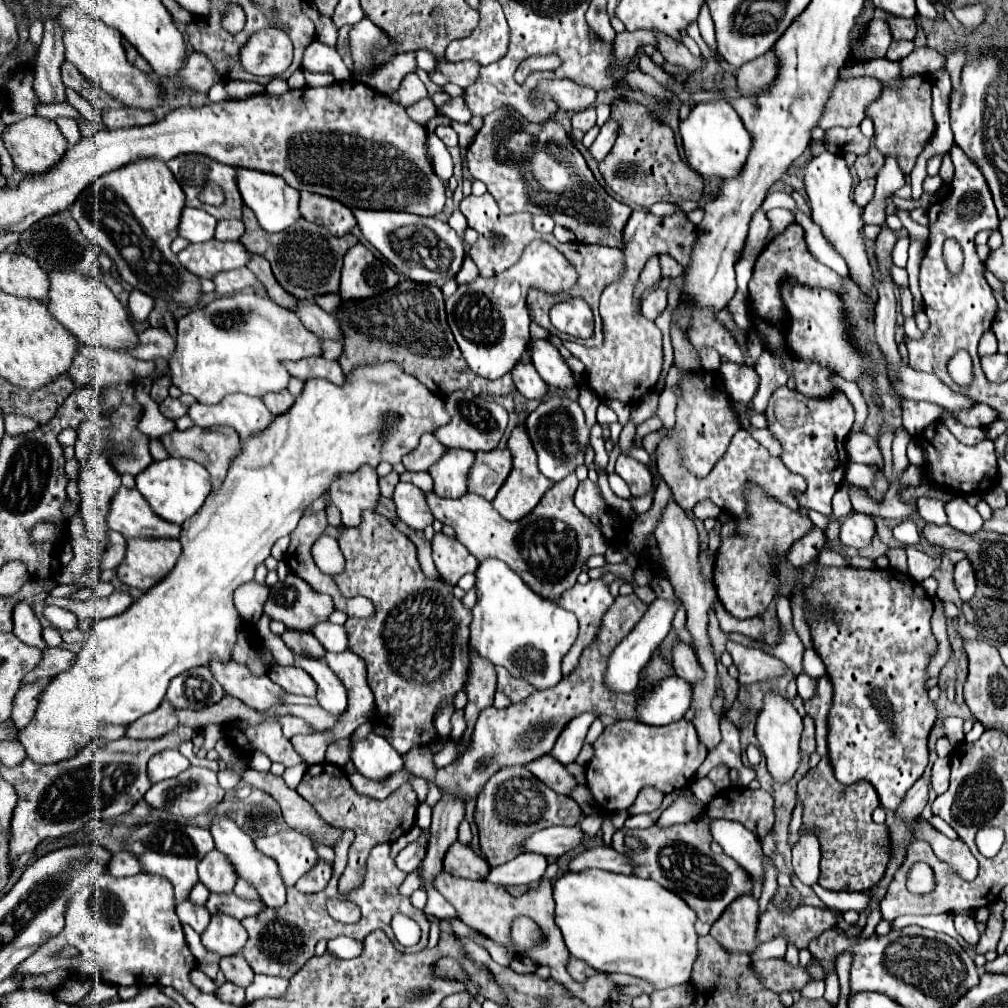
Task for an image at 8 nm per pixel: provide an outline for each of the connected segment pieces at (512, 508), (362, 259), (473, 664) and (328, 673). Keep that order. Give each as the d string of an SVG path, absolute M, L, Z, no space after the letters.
M524 424L514 428L510 440L508 440L508 450L512 450L512 458L514 458L514 468L508 476L508 480L502 484L500 492L496 494L496 498L492 500L492 506L496 508L496 512L510 522L516 522L520 518L524 518L528 512L532 512L532 508L536 508L536 504L540 502L540 498L544 496L544 492L548 488L554 486L552 480L548 480L540 470L538 470L538 462L536 462L536 452L532 452L532 442L528 440L526 428Z
M362 244L352 246L344 256L340 296L342 300L372 298L398 284L400 276L382 260L378 260Z
M476 652L470 654L470 680L464 688L468 694L468 704L464 708L466 712L466 732L464 732L464 744L460 746L460 754L468 748L470 736L472 736L472 726L476 724L476 718L482 708L492 706L494 692L496 692L496 666L488 664L488 660L476 656Z
M304 656L296 658L296 666L306 670L316 680L318 684L316 700L326 712L332 712L336 716L346 710L346 688L324 660L314 660Z

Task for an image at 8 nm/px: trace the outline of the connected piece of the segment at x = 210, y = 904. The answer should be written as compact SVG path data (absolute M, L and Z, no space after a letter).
M234 892L230 894L210 894L206 902L206 910L210 914L216 912L230 915L238 920L259 914L266 906L262 902L248 902L238 898Z

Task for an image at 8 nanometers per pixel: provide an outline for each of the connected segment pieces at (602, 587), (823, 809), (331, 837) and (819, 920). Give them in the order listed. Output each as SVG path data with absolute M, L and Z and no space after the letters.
M604 574L596 580L590 580L586 586L576 584L568 592L564 592L560 600L556 600L558 606L574 612L580 622L578 638L562 660L562 674L570 674L578 666L582 650L596 640L602 616L612 606L612 602L614 598L608 590L608 584L604 582Z
M826 676L818 680L818 690L812 700L804 702L806 712L815 723L816 752L820 754L819 764L798 782L798 800L804 806L804 828L816 830L822 844L820 860L820 886L826 890L868 890L874 888L886 872L892 856L892 840L886 824L876 824L872 812L878 804L878 794L872 784L856 782L845 786L838 784L828 758L827 718L832 708L832 683Z
M248 768L242 776L242 782L270 794L280 804L282 816L290 828L310 832L318 844L324 844L330 848L334 848L338 844L342 830L332 828L330 824L324 824L324 820L320 820L316 810L302 796L298 796L294 790L290 790L280 776L274 776L270 772L260 774L260 772L254 772L252 768Z
M772 904L768 910L760 914L758 924L758 940L770 942L772 938L784 936L788 944L796 948L808 948L808 942L820 936L820 932L836 926L838 912L832 908L814 908L814 906L800 906L794 912L780 914Z

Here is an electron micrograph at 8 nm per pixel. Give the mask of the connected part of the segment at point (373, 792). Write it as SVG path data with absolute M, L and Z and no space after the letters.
M352 761L346 764L346 774L352 782L352 786L360 792L360 794L366 794L366 796L372 796L372 798L386 798L392 790L396 790L398 786L410 782L410 776L406 772L400 772L400 774L394 774L394 778L390 778L386 784L378 784L378 782L372 782L372 780L366 780L364 776L360 776L354 768Z

